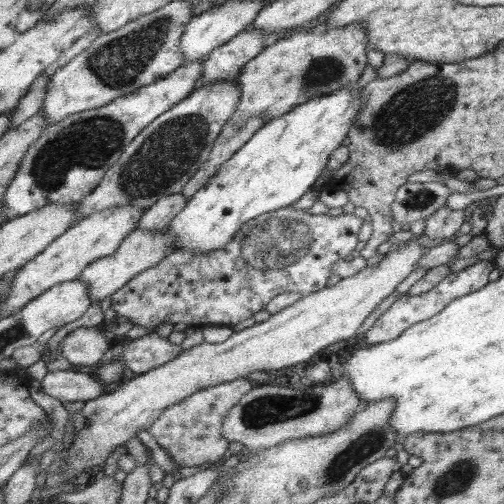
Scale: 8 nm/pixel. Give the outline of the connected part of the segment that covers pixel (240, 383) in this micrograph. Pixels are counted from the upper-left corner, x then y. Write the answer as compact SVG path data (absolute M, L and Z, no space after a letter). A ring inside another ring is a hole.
M245 377L222 384L200 389L186 397L182 402L173 404L151 424L148 432L165 450L171 460L180 467L200 466L206 462L215 463L226 456L229 443L222 436L222 423L228 411L248 391L257 385L256 380Z

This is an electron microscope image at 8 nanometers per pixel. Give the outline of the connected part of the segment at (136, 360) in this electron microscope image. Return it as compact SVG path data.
M152 332L136 340L127 339L121 359L126 368L142 374L176 359L180 352L180 345L170 344L166 338Z

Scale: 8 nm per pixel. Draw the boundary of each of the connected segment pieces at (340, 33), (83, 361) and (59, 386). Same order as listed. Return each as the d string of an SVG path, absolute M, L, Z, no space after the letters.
M360 23L327 28L320 34L312 28L288 38L282 37L275 44L263 47L243 66L236 78L243 93L228 121L241 127L248 119L259 116L266 122L323 93L356 84L367 65L366 31Z
M80 327L60 342L59 353L72 365L92 366L110 349L110 339L98 327Z
M70 369L48 372L41 380L41 390L62 403L92 400L107 392L94 376Z

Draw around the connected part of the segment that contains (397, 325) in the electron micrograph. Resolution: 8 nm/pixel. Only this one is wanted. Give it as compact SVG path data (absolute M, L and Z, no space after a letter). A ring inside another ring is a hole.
M480 260L476 264L468 266L468 268L464 268L464 270L460 270L460 272L456 272L455 274L450 272L438 282L438 285L423 295L412 295L410 292L400 294L400 297L366 331L362 336L364 338L361 338L361 340L364 340L364 344L376 345L398 338L398 336L402 335L402 332L410 328L413 324L428 320L440 314L442 309L452 299L457 299L485 288L486 284L489 284L489 275L494 268L495 262L493 260Z

